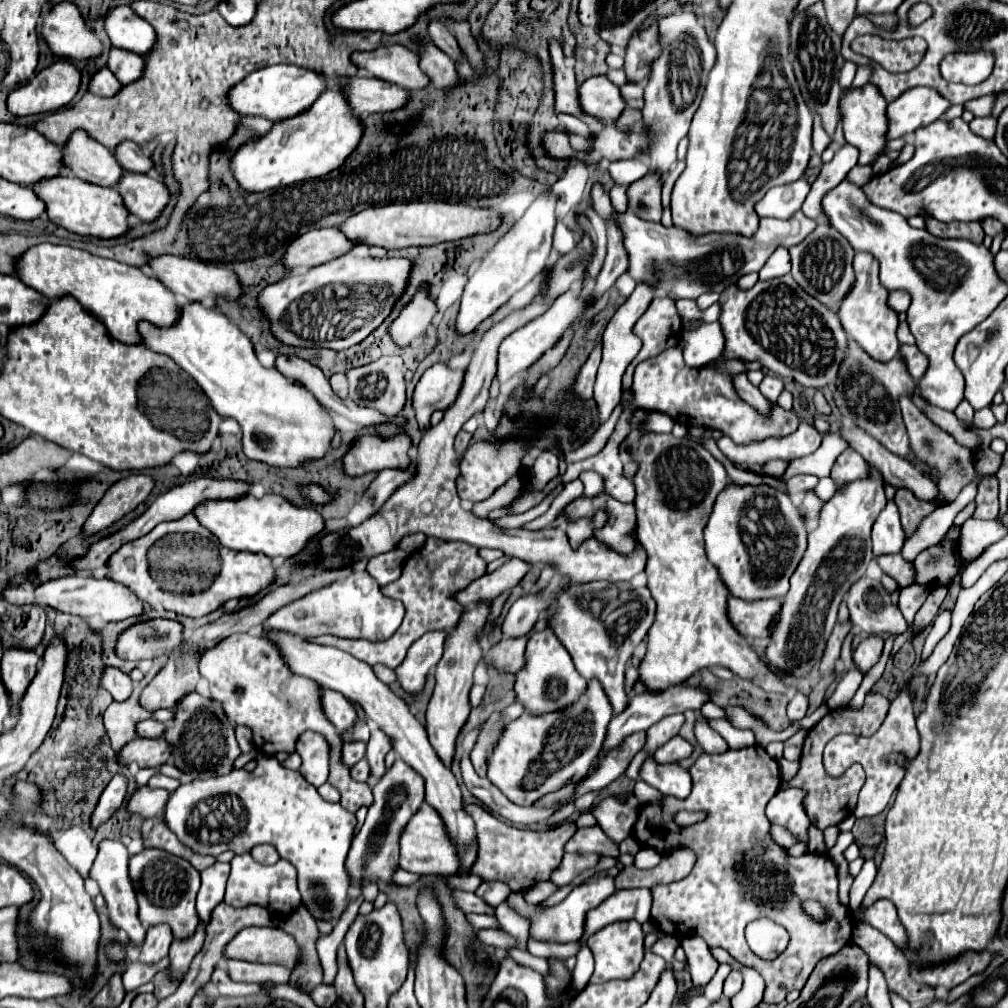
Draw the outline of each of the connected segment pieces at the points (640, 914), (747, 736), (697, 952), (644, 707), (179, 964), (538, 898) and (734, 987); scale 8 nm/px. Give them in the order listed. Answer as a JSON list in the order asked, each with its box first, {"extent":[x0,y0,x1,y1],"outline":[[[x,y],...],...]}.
[{"extent":[584,888,652,940],"outline":[[[630,888],[630,890],[618,890],[614,892],[604,904],[588,912],[586,916],[586,932],[584,940],[588,940],[590,934],[594,934],[604,924],[612,924],[616,920],[636,920],[644,924],[650,918],[652,908],[652,892],[648,888]]]},{"extent":[712,720,756,748],"outline":[[[712,720],[712,728],[722,734],[722,738],[728,742],[730,748],[746,748],[746,746],[756,744],[756,738],[754,738],[752,730],[734,728],[728,720]]]},{"extent":[682,936,718,986],"outline":[[[688,936],[688,940],[682,942],[682,948],[688,956],[688,970],[692,974],[694,986],[706,986],[718,970],[718,962],[712,958],[708,946],[704,940],[700,940],[700,936]]]},{"extent":[602,686,710,754],"outline":[[[676,686],[676,688],[668,688],[666,692],[660,692],[656,696],[652,696],[652,694],[636,694],[632,698],[632,704],[622,714],[618,714],[618,716],[612,718],[612,722],[608,726],[608,736],[606,736],[602,754],[608,752],[608,748],[614,748],[616,744],[620,744],[620,740],[624,740],[626,736],[630,736],[632,732],[648,730],[652,724],[656,724],[658,720],[662,720],[668,714],[686,712],[686,710],[700,710],[708,700],[710,700],[710,690],[708,688],[696,688],[696,686]]]},{"extent":[170,924,204,972],"outline":[[[198,924],[196,932],[188,938],[174,938],[170,944],[170,968],[176,968],[176,972],[188,972],[188,966],[192,958],[200,952],[204,944],[204,924]]]},{"extent":[525,881,559,905],"outline":[[[542,881],[535,884],[532,889],[525,892],[525,899],[527,895],[532,895],[532,904],[537,905],[550,895],[552,895],[559,887],[554,886],[549,881]]]},{"extent":[724,970,742,998],"outline":[[[732,970],[724,982],[724,996],[732,998],[740,988],[742,988],[742,974],[738,970]]]}]

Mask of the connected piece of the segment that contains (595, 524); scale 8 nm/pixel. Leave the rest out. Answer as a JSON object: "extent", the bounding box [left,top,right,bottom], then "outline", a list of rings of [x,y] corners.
{"extent":[566,510,608,548],"outline":[[[600,510],[592,518],[578,518],[566,526],[566,536],[572,548],[578,548],[584,540],[594,538],[594,532],[600,530],[608,520],[608,512]]]}

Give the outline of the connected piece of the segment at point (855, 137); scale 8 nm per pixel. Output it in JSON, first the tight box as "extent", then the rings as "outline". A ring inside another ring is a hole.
{"extent":[840,84,888,166],"outline":[[[866,84],[858,90],[844,90],[840,100],[842,110],[842,124],[844,124],[844,138],[848,144],[856,146],[860,150],[858,164],[860,166],[872,166],[884,152],[886,152],[886,132],[888,132],[888,116],[886,116],[886,100],[872,88],[872,84]]]}

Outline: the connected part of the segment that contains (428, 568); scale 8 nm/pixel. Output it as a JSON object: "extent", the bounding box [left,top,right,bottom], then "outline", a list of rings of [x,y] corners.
{"extent":[310,538,486,668],"outline":[[[428,538],[424,546],[406,560],[402,576],[396,582],[380,588],[384,596],[398,598],[406,606],[404,622],[392,634],[392,638],[382,640],[382,642],[370,642],[370,640],[342,640],[336,636],[316,636],[316,638],[310,638],[310,642],[328,644],[338,650],[344,650],[370,666],[384,664],[388,668],[396,668],[406,658],[406,650],[412,646],[412,642],[416,642],[424,632],[452,630],[458,624],[464,608],[460,602],[454,600],[454,594],[464,590],[472,580],[484,574],[486,574],[486,562],[478,556],[478,548],[470,544],[440,540],[440,538]]]}

